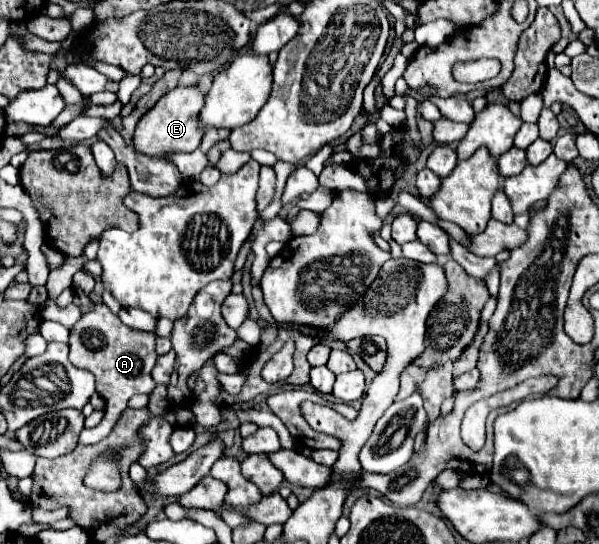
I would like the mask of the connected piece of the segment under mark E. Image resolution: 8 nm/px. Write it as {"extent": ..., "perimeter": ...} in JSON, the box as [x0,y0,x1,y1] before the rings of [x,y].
{"extent":[134,87,204,159],"perimeter":[[[176,87],[166,93],[136,125],[134,149],[136,153],[166,159],[174,151],[194,151],[200,145],[204,129],[198,129],[198,113],[204,105],[204,93],[196,87]]]}

